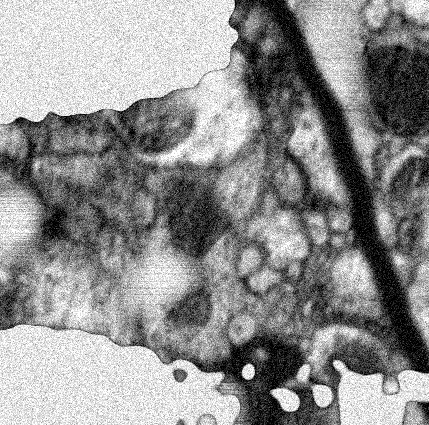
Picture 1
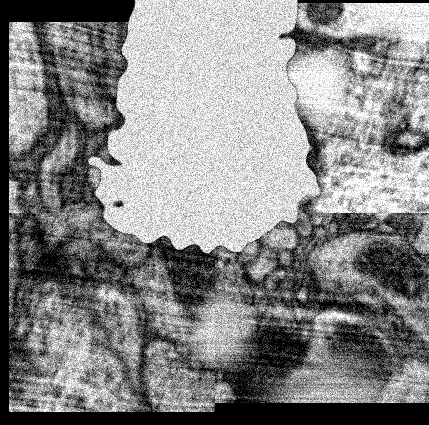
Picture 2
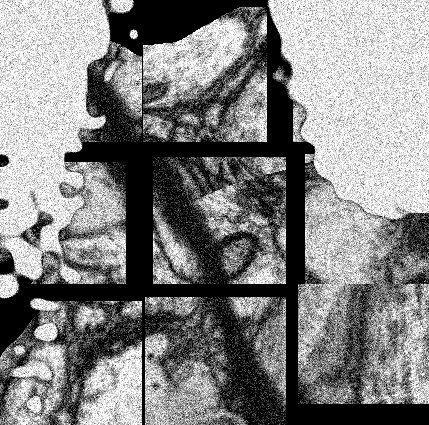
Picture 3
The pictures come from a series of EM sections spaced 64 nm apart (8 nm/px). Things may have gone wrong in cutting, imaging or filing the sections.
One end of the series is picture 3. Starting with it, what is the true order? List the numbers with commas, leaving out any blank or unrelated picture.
3, 1, 2

